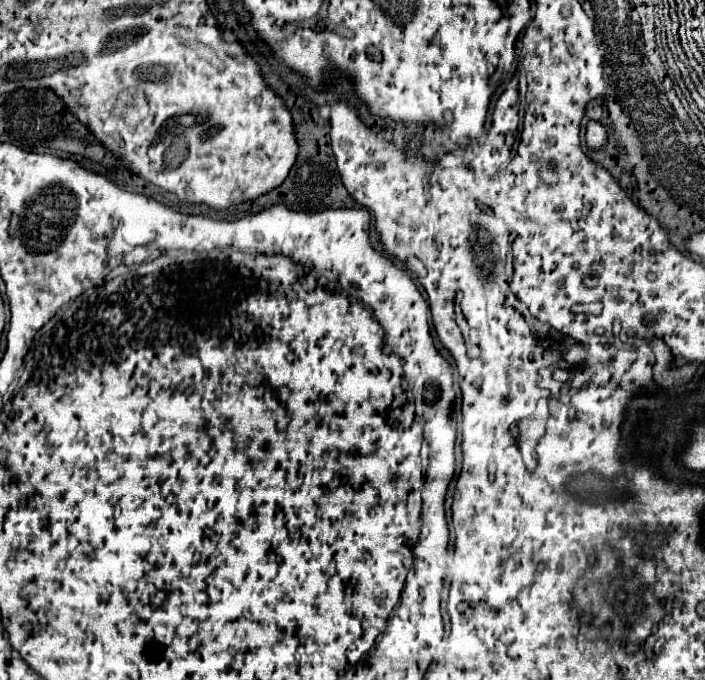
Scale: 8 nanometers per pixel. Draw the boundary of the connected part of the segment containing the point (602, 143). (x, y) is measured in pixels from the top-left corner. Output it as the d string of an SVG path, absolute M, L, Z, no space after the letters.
M588 122L586 126L586 146L590 150L602 150L606 148L608 142L608 132L600 122Z

